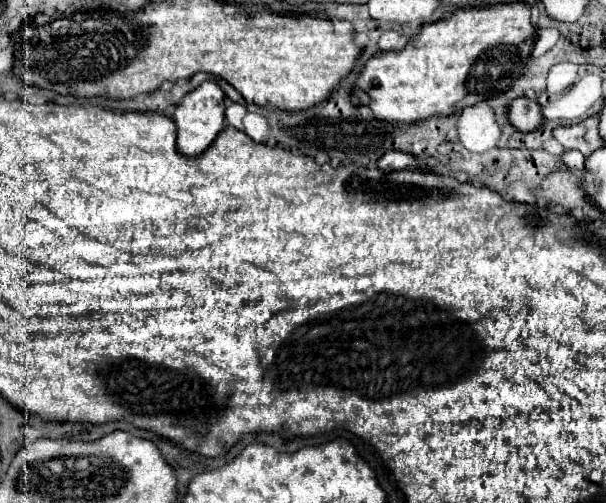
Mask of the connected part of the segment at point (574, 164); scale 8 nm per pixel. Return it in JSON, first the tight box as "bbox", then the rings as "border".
{"bbox":[562,151,584,171],"border":[[[564,151],[562,153],[562,163],[568,165],[568,171],[582,171],[584,165],[584,155],[580,151]]]}

